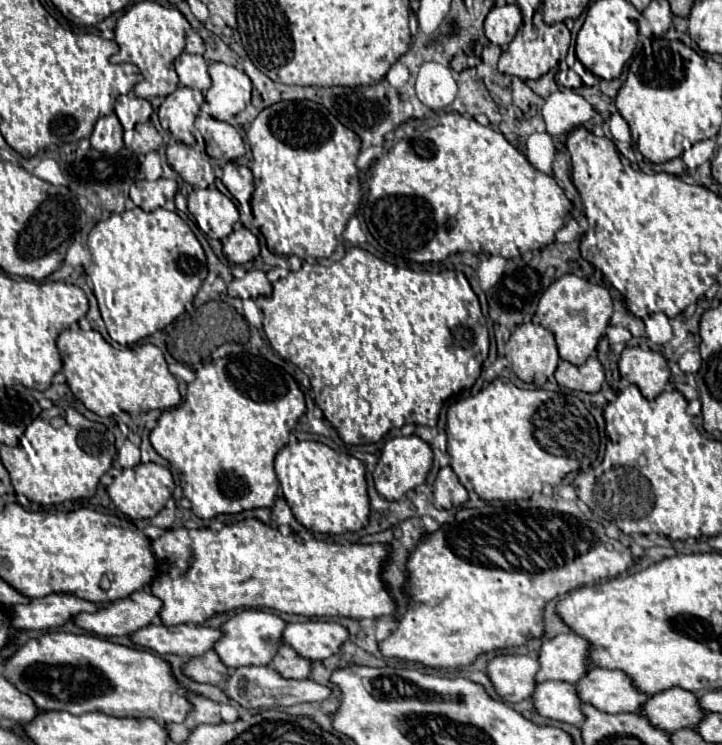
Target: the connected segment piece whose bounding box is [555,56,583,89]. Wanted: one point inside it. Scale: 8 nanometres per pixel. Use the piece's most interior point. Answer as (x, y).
(566, 77)

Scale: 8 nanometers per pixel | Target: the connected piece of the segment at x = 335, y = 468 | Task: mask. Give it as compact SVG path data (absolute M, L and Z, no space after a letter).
M296 442L276 454L276 474L292 514L306 528L324 534L344 534L356 532L368 524L366 468L358 458L336 454L320 442Z

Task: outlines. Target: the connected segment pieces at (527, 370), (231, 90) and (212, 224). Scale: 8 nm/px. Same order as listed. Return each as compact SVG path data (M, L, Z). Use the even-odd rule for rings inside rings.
M532 322L522 324L512 332L506 344L506 358L520 380L536 386L552 380L560 362L552 332Z
M212 62L208 66L208 74L212 78L212 86L204 98L208 102L210 116L216 120L230 120L240 114L250 102L250 78L236 66L222 62Z
M214 184L204 190L194 190L188 196L188 210L196 218L200 230L210 238L224 238L238 222L238 210Z

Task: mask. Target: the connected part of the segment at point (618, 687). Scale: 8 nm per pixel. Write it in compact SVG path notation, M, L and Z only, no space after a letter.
M592 668L584 678L576 682L582 702L596 706L608 714L620 712L638 712L638 706L650 698L640 690L634 690L634 684L622 670L598 670Z

